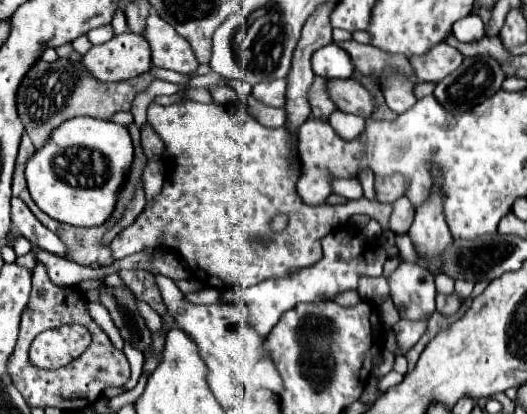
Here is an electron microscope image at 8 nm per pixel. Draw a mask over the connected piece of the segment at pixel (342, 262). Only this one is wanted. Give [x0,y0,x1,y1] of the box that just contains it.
[241,223,387,337]

